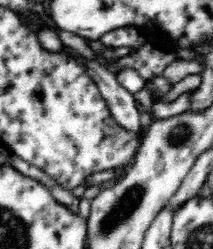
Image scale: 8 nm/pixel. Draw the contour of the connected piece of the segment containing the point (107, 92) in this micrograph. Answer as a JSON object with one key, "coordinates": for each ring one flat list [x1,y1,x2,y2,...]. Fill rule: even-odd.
{"coordinates":[[96,60,87,61,87,73,93,78,95,85,98,85,103,99,109,106,111,116,119,126,139,136,142,131,140,114,135,106,133,94,115,80,115,74,105,70]]}

